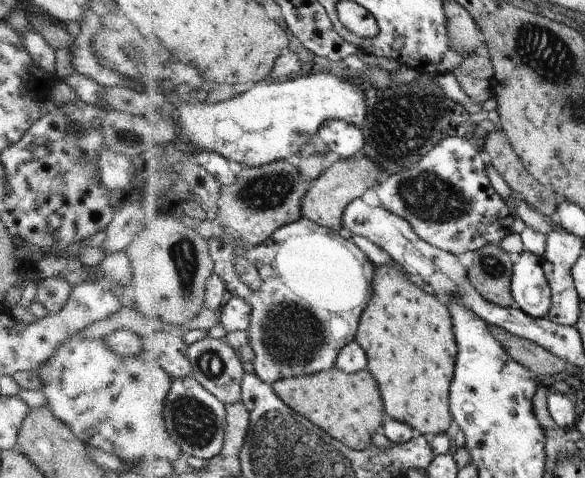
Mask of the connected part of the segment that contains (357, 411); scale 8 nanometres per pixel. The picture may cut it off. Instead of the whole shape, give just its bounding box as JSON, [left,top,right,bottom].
[273,367,388,450]

